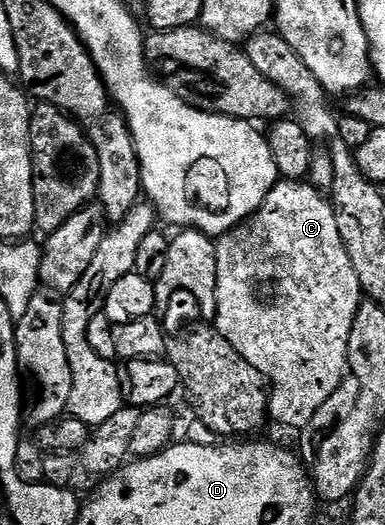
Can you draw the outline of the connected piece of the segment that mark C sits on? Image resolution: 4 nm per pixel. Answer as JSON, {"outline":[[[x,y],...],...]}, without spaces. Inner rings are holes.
{"outline":[[[280,180],[280,181],[278,181],[278,182],[277,182],[277,183],[276,183],[276,184],[275,184],[275,186],[274,186],[274,187],[273,187],[273,188],[272,188],[272,192],[268,192],[268,196],[267,196],[267,197],[266,197],[266,199],[265,199],[265,200],[264,200],[264,204],[260,204],[260,208],[259,208],[259,209],[258,209],[258,211],[257,211],[257,212],[255,212],[255,214],[252,214],[252,215],[250,215],[250,217],[249,217],[249,218],[247,218],[247,219],[246,219],[246,221],[245,221],[245,222],[243,222],[243,223],[242,223],[242,225],[240,225],[240,226],[236,226],[236,227],[234,227],[234,229],[233,229],[233,230],[231,230],[231,231],[230,231],[230,233],[229,233],[229,234],[224,234],[224,235],[221,235],[221,237],[219,237],[219,238],[218,238],[218,239],[217,239],[217,242],[216,242],[216,245],[217,245],[217,248],[218,248],[218,251],[217,251],[217,252],[216,252],[216,308],[217,308],[217,309],[218,309],[218,312],[217,312],[217,314],[215,314],[215,315],[214,315],[214,317],[213,317],[213,319],[212,319],[212,322],[213,322],[213,325],[214,325],[214,326],[215,326],[215,327],[216,327],[216,329],[217,329],[217,331],[218,331],[218,333],[219,333],[219,335],[220,335],[220,336],[221,336],[221,337],[222,337],[222,338],[223,338],[223,339],[224,339],[224,340],[228,340],[228,344],[232,344],[232,348],[236,348],[236,352],[240,352],[240,356],[244,356],[244,360],[248,360],[248,364],[252,364],[252,368],[256,368],[256,372],[260,372],[260,373],[261,373],[261,374],[263,374],[263,375],[264,375],[264,376],[265,376],[265,377],[266,377],[266,380],[267,380],[267,383],[268,383],[268,386],[269,386],[269,389],[270,389],[270,390],[271,390],[271,391],[272,391],[272,393],[271,393],[271,394],[270,394],[270,404],[269,404],[269,407],[268,407],[268,414],[269,414],[269,417],[270,417],[270,418],[271,418],[271,419],[273,419],[273,421],[274,421],[274,418],[275,418],[275,420],[276,420],[276,421],[278,421],[278,422],[279,422],[279,424],[280,424],[280,425],[282,425],[282,426],[295,426],[295,428],[301,428],[301,427],[304,427],[304,426],[306,426],[306,425],[307,425],[307,424],[308,424],[308,420],[312,420],[312,416],[316,416],[316,412],[320,412],[320,404],[324,404],[324,400],[328,400],[328,396],[332,396],[332,392],[336,392],[336,388],[340,388],[340,384],[341,384],[341,383],[342,383],[342,379],[343,379],[343,378],[345,378],[345,376],[346,376],[346,372],[347,372],[347,369],[348,369],[348,348],[349,348],[349,347],[350,347],[350,337],[351,337],[351,336],[352,336],[352,326],[353,326],[353,324],[354,324],[354,321],[355,321],[355,320],[356,320],[356,314],[357,314],[357,312],[358,312],[358,309],[359,309],[359,308],[360,308],[360,304],[361,304],[361,303],[362,303],[362,301],[363,301],[363,300],[364,300],[364,295],[363,295],[363,292],[362,292],[362,285],[361,285],[361,284],[360,284],[360,280],[359,280],[359,279],[358,279],[358,277],[357,277],[357,276],[356,276],[356,268],[352,268],[352,260],[348,260],[348,248],[344,248],[344,240],[340,240],[340,228],[336,228],[336,212],[335,212],[335,211],[334,211],[334,208],[333,208],[333,205],[332,205],[332,203],[331,203],[331,201],[330,201],[330,199],[329,199],[329,197],[327,197],[327,195],[326,195],[326,194],[325,194],[325,193],[323,193],[323,191],[321,191],[321,190],[318,190],[318,189],[316,189],[316,188],[315,188],[315,186],[311,186],[311,185],[310,185],[310,183],[309,183],[309,181],[306,181],[306,180],[303,180],[303,181],[301,181],[301,182],[288,182],[288,181],[285,181],[285,180]]]}

